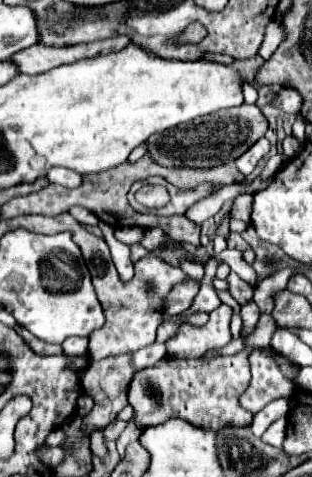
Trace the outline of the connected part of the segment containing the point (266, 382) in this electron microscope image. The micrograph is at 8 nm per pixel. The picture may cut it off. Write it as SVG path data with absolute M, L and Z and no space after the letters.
M262 352L250 354L250 386L240 396L240 406L252 414L260 412L276 398L288 398L294 392L294 382L286 380L272 356Z

